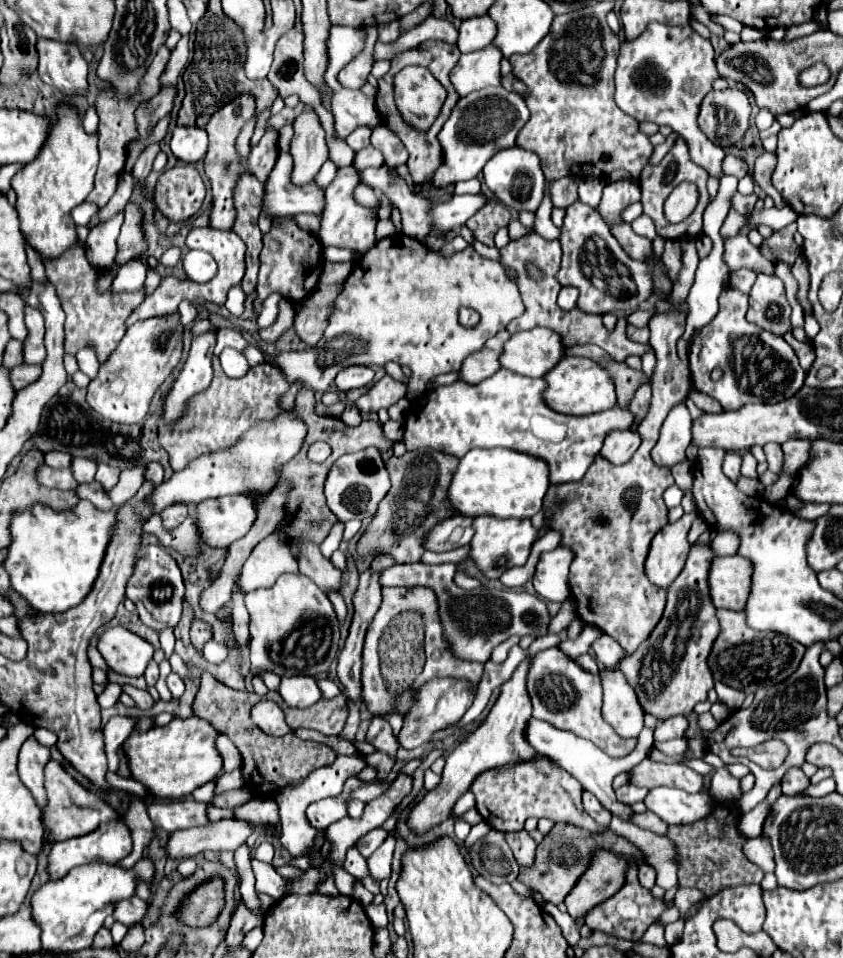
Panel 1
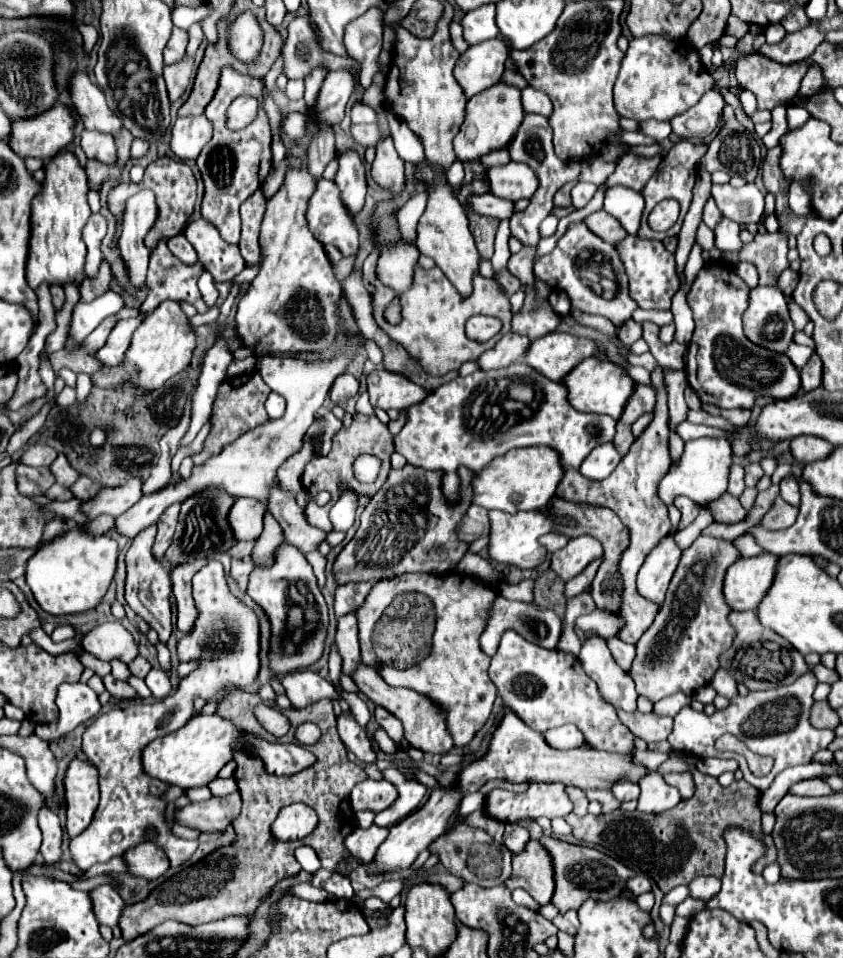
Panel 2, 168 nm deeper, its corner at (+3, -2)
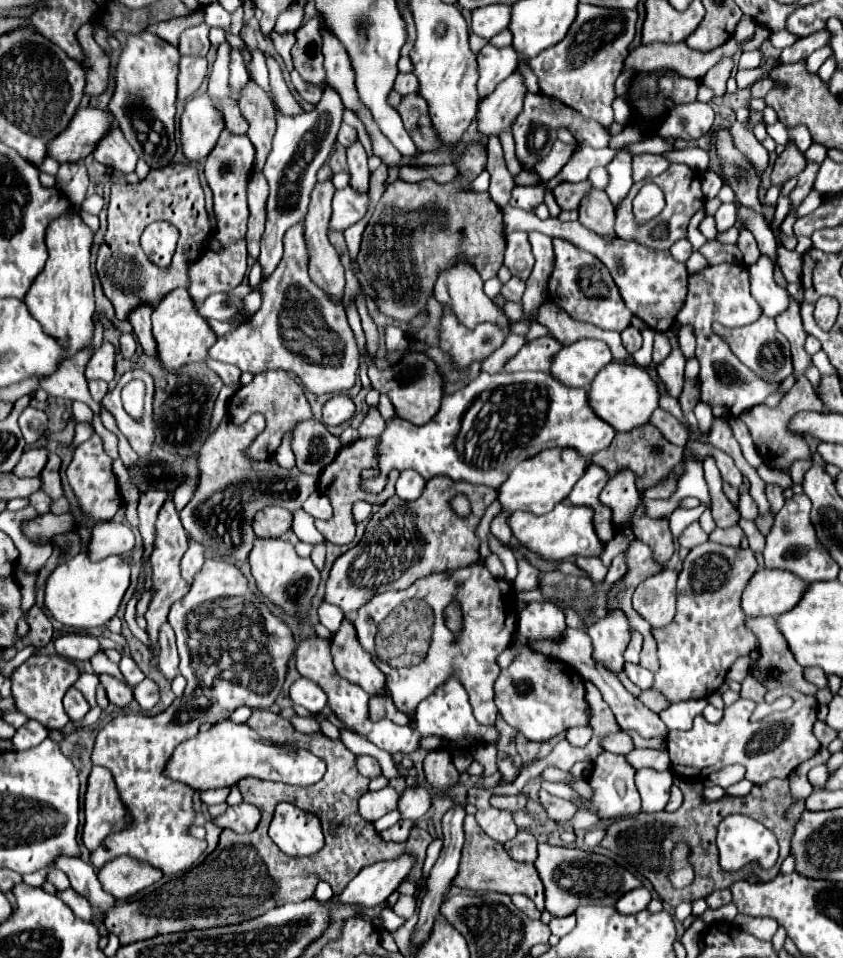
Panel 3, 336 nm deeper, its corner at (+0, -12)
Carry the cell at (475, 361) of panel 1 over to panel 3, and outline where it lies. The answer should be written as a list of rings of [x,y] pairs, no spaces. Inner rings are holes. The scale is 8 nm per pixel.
[[[549,335],[527,341],[523,349],[507,361],[505,371],[549,371],[549,365],[561,347],[563,345]]]

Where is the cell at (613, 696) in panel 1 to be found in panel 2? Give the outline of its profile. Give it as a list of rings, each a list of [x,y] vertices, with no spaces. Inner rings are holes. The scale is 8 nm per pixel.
[[[602,637],[588,639],[582,645],[578,659],[586,675],[596,681],[598,691],[606,703],[620,711],[636,711],[638,693],[634,689],[634,681],[624,669],[616,665]]]

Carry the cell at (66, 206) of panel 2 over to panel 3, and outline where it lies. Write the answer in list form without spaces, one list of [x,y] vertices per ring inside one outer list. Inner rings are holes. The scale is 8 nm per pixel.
[[[73,211],[71,217],[63,215],[57,221],[53,221],[47,229],[45,239],[49,249],[47,265],[35,277],[23,303],[27,305],[31,317],[41,323],[43,331],[55,337],[61,347],[65,347],[63,359],[69,359],[77,351],[89,347],[93,341],[95,299],[93,299],[93,281],[89,269],[93,231],[81,221],[79,213]]]

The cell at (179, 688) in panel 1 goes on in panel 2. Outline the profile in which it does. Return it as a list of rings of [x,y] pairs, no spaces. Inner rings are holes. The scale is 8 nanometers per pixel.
[[[152,669],[150,675],[148,675],[144,681],[146,681],[146,685],[150,687],[154,699],[162,699],[162,697],[170,695],[170,691],[172,691],[170,677],[168,677],[168,673],[162,671],[162,669]]]

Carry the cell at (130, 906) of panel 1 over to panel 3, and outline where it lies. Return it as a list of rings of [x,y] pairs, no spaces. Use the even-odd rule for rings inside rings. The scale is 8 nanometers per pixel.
[[[69,887],[65,891],[57,891],[57,897],[61,897],[61,901],[65,901],[65,905],[69,905],[69,909],[73,909],[77,917],[81,917],[83,921],[91,921],[93,911],[89,907],[89,901],[85,901],[85,897],[81,897],[77,891]]]

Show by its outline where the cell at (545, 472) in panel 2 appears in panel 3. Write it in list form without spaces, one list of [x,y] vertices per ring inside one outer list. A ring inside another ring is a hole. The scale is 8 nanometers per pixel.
[[[545,449],[511,471],[509,479],[499,487],[501,507],[509,511],[531,511],[537,515],[549,513],[571,493],[573,485],[583,477],[585,465],[589,465],[589,459],[577,455],[575,449]]]

